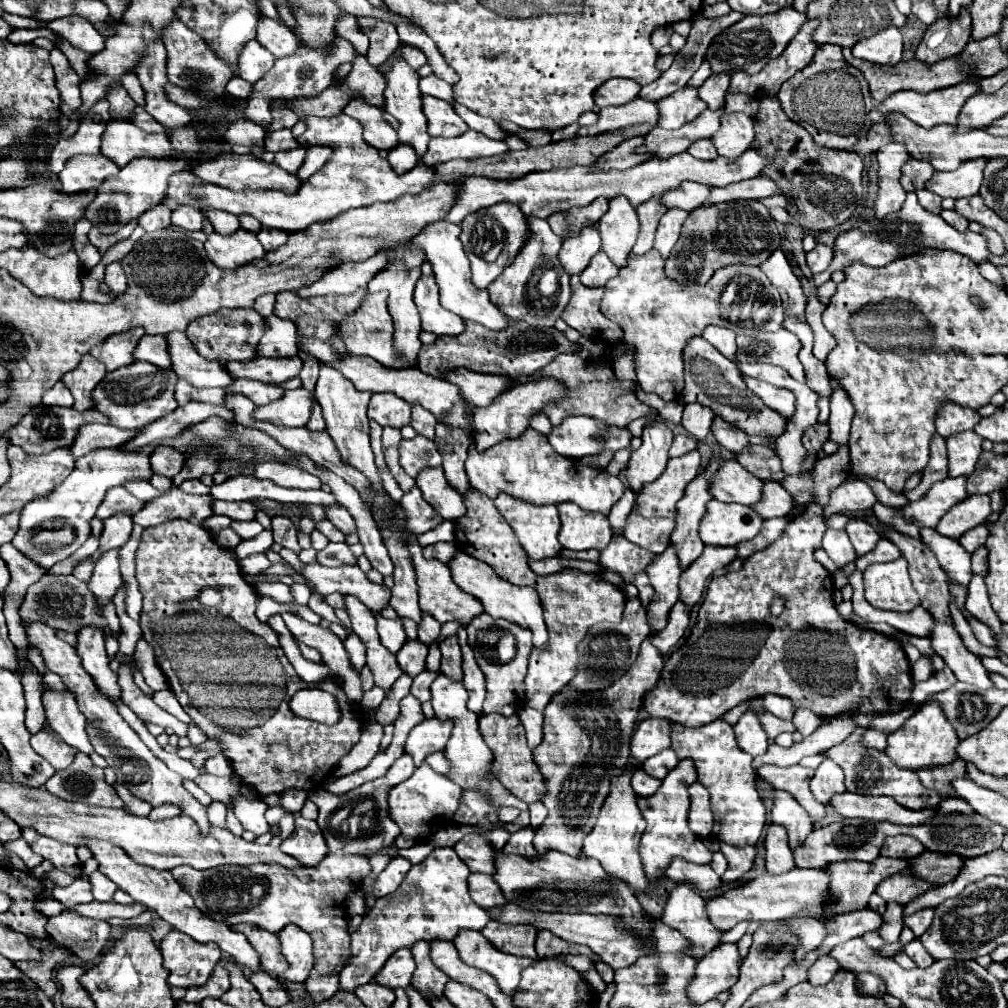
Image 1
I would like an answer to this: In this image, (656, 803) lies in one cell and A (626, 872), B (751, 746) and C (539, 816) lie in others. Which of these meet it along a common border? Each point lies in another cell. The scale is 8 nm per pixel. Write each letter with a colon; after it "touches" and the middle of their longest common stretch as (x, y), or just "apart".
A: touches (640, 841)
B: apart
C: apart

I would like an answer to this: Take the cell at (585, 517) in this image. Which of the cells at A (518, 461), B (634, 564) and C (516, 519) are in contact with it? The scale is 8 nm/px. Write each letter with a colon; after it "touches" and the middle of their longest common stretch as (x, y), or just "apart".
A: touches (582, 507)
B: touches (608, 543)
C: touches (559, 527)

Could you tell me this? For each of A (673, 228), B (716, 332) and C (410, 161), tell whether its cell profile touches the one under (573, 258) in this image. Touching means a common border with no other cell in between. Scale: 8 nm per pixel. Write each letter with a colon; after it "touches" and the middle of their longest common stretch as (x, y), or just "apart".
A: apart
B: apart
C: apart

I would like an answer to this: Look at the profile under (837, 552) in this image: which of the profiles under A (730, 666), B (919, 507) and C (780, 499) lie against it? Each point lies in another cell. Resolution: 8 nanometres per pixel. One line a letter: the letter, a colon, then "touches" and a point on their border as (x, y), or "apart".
A: touches (822, 536)
B: apart
C: apart

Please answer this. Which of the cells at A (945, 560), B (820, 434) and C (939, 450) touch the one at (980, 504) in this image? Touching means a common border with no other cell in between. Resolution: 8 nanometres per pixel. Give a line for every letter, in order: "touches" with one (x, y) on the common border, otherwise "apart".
A: touches (945, 535)
B: apart
C: apart

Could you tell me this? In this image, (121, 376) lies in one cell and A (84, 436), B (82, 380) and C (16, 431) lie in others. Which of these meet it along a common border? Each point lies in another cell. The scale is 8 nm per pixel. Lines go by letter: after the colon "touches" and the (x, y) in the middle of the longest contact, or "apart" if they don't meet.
A: touches (121, 427)
B: touches (93, 390)
C: touches (101, 413)

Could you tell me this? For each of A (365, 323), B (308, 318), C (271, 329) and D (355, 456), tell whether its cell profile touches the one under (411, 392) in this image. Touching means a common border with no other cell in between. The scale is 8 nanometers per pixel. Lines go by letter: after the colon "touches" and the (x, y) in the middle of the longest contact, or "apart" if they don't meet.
A: touches (379, 362)
B: touches (314, 337)
C: touches (297, 344)
D: touches (346, 378)

